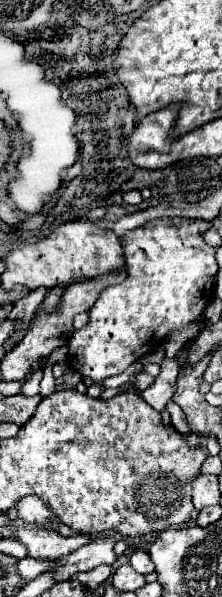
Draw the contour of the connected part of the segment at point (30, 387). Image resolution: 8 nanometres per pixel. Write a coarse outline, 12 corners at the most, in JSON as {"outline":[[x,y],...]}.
{"outline":[[34,371],[22,385],[22,395],[36,395],[43,371]]}

